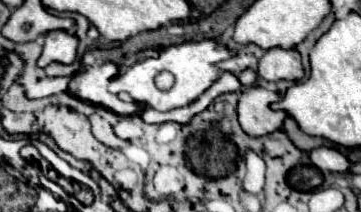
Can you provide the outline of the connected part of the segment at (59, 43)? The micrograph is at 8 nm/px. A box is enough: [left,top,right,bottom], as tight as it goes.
[39,29,79,67]

